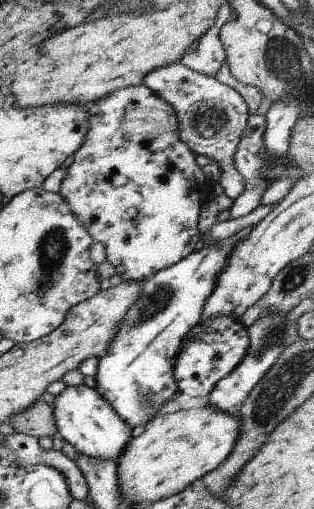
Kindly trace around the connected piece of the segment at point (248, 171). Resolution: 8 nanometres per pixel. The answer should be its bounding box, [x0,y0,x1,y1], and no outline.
[228,114,295,220]

